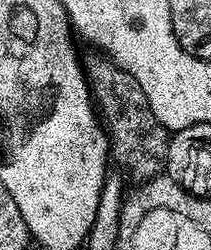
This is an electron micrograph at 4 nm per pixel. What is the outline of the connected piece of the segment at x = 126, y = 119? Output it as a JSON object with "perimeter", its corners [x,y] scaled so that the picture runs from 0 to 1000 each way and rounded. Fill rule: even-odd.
{"perimeter":[[[427,216],[445,220],[403,224],[398,280],[427,324],[455,440],[531,576],[536,648],[559,648],[649,724],[697,724],[773,696],[810,528],[758,484],[739,484],[664,340],[645,340],[602,284],[573,284],[536,236],[498,216]]]}

